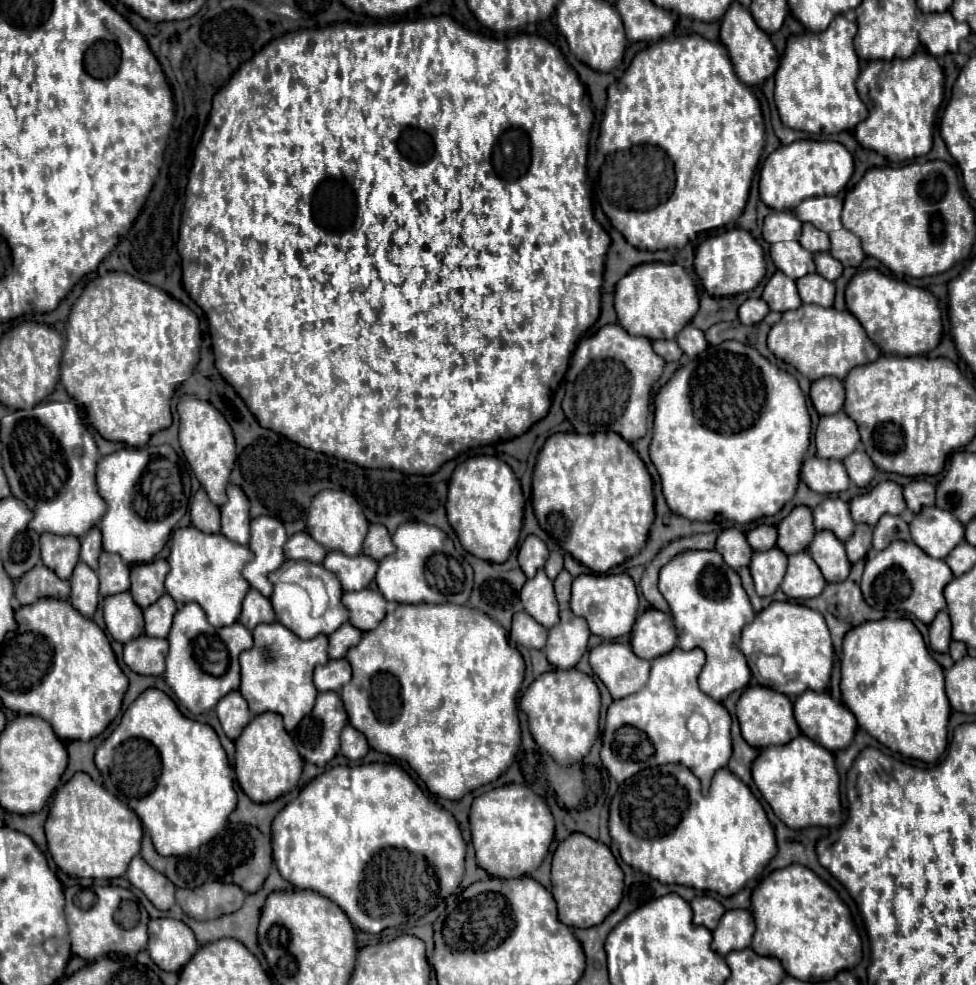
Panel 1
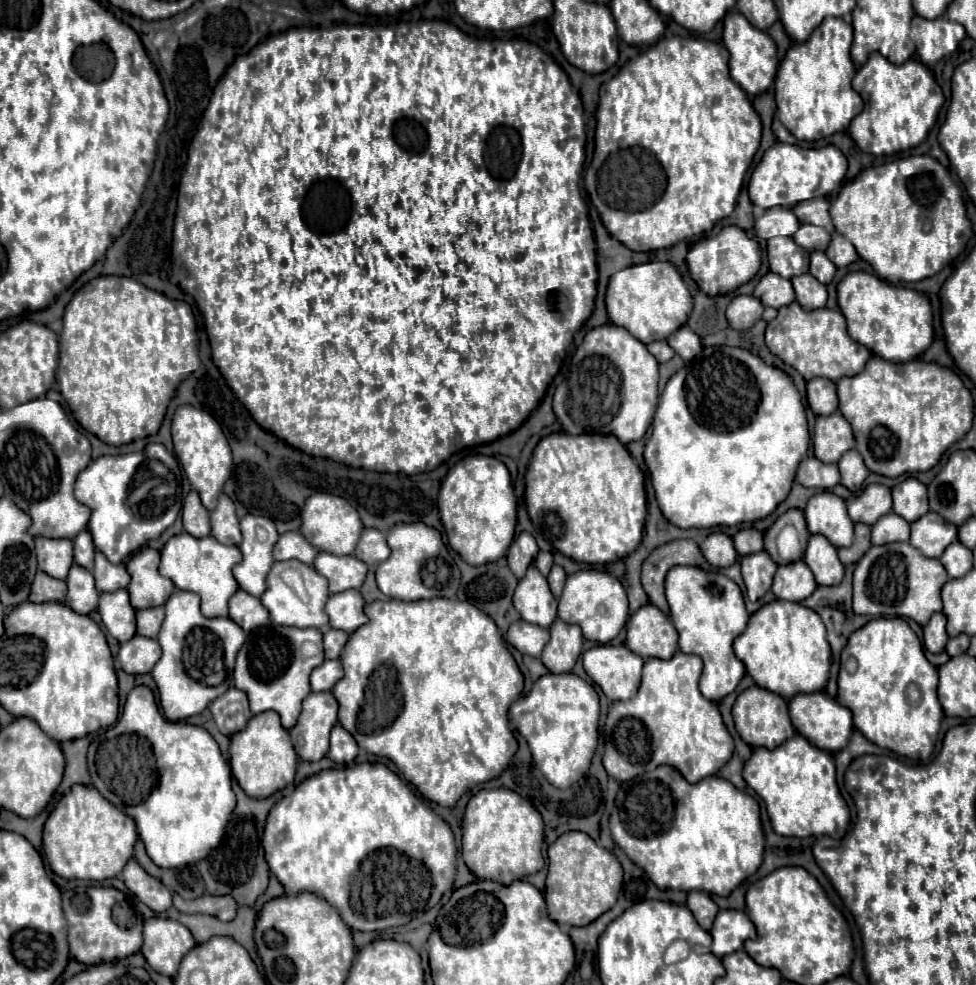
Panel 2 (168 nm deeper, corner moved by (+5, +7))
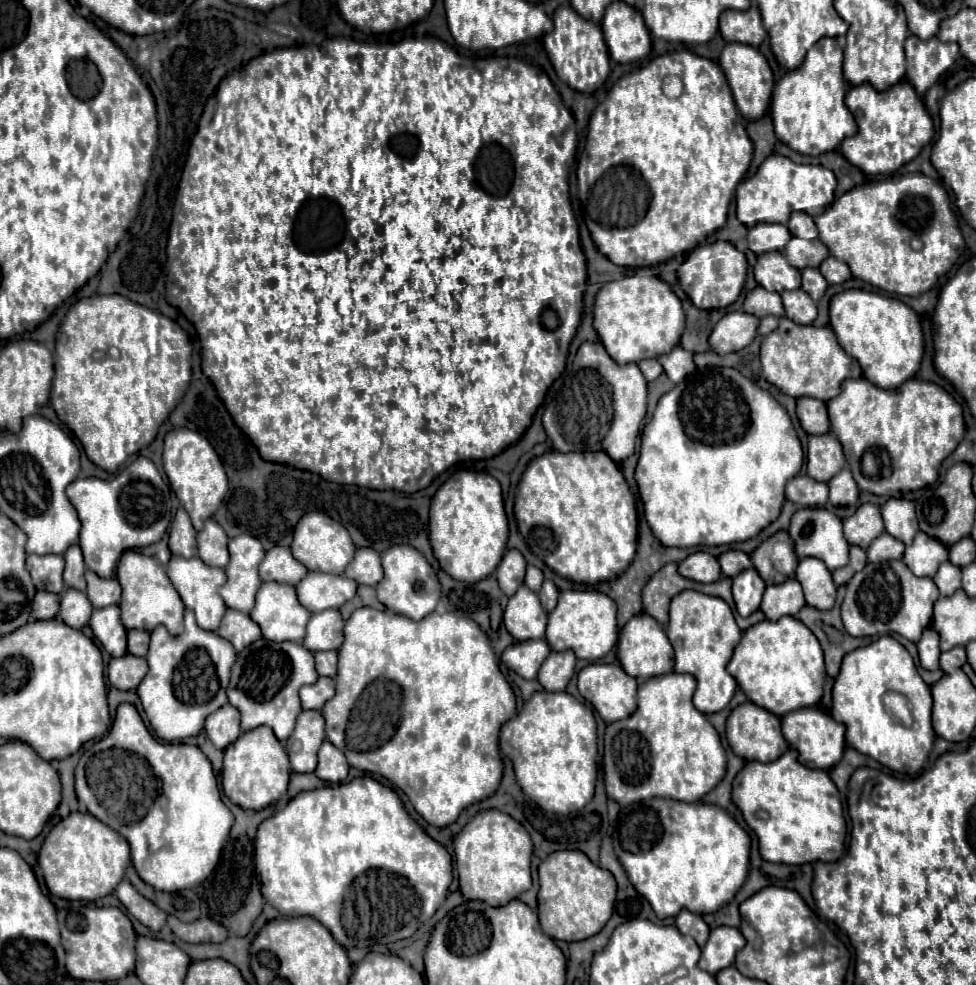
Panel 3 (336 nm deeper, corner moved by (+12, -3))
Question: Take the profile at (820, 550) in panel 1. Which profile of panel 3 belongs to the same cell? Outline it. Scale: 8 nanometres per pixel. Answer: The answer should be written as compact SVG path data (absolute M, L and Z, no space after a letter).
M800 559L796 569L796 581L800 581L806 597L806 605L814 609L832 609L836 599L836 585L830 571L820 559Z

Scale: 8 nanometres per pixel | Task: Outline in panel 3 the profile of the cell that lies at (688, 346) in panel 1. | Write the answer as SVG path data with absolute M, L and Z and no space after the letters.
M676 345L670 353L664 353L658 357L660 365L664 367L668 379L676 385L680 381L684 381L684 377L688 377L690 373L696 371L696 365L692 361L692 353L684 351L680 345Z

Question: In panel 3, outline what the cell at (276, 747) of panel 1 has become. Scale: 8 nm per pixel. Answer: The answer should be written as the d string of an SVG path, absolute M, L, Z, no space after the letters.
M262 725L252 731L242 733L232 745L224 749L224 769L222 769L222 789L224 795L242 809L260 811L274 801L278 801L288 789L290 763L282 743L276 739L270 727Z

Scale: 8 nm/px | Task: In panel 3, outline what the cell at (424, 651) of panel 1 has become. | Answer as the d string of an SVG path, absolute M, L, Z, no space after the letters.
M372 607L356 609L350 619L344 625L344 643L338 649L338 675L336 675L336 695L326 701L322 709L324 721L326 721L326 737L332 745L336 745L348 759L348 763L360 771L376 773L386 777L392 785L402 789L410 803L414 805L416 813L422 815L424 821L428 821L434 827L448 827L458 819L458 815L472 803L478 803L490 795L496 793L500 779L502 779L502 761L500 761L500 749L498 749L498 733L504 721L512 719L516 715L516 697L506 683L504 675L500 673L500 667L496 663L496 655L490 647L490 641L486 633L474 623L470 617L464 617L456 611L450 613L430 613L422 621L412 621L404 615L396 615L390 611L376 611Z

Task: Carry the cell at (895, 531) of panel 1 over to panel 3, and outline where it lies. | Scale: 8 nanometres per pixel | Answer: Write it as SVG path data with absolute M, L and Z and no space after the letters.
M882 533L872 545L868 547L868 561L890 561L890 559L902 559L904 555L904 543L896 541L892 535Z

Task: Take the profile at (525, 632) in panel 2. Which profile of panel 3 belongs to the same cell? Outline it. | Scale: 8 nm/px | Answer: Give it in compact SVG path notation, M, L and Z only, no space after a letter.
M532 639L532 641L522 641L510 645L502 653L502 663L510 665L512 671L516 671L524 679L536 679L536 673L544 659L548 657L550 647L544 639Z

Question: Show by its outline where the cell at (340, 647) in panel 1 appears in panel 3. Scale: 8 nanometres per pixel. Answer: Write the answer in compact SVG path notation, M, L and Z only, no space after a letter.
M320 651L314 657L316 657L318 675L336 677L336 661L338 661L338 653L336 651Z

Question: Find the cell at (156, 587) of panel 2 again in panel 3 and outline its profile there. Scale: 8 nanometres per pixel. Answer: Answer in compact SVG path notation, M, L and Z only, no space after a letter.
M128 551L124 557L118 561L116 577L122 585L122 601L120 601L120 611L122 611L122 621L126 629L144 629L152 631L156 625L164 625L170 635L180 635L184 631L182 627L182 617L184 617L184 603L176 589L172 587L164 565L160 565L154 557L142 555L138 551Z

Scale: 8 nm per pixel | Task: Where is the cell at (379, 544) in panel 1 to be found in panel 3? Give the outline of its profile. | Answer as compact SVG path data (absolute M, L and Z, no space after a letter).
M356 549L356 555L346 567L344 575L348 579L354 579L358 585L376 587L380 583L380 577L384 577L380 555L374 549Z

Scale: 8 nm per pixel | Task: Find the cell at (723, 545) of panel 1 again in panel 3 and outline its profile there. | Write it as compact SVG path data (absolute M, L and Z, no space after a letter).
M708 553L688 555L682 563L678 563L678 573L682 577L698 581L698 583L714 583L722 577L716 557L712 557Z

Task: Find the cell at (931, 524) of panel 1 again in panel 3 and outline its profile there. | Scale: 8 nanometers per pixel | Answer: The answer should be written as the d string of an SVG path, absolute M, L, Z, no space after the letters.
M918 531L914 541L906 547L902 561L916 577L934 577L936 569L948 561L948 547Z

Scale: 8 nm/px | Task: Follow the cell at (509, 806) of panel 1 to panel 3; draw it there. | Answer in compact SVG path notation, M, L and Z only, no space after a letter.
M490 809L472 817L466 827L456 835L454 853L460 893L470 901L484 901L492 907L500 907L508 905L508 901L512 899L518 899L520 893L532 887L530 835L516 819L502 811Z

